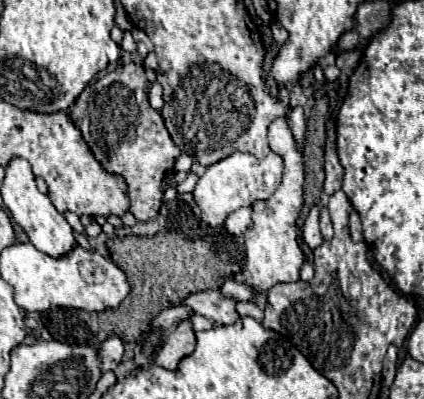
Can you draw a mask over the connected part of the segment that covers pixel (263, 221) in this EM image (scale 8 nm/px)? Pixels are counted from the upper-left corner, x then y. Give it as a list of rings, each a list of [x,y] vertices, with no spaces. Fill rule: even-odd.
[[[281,116],[269,124],[269,148],[283,158],[283,180],[275,194],[269,200],[253,202],[253,216],[251,228],[245,230],[245,248],[247,248],[247,262],[245,272],[233,274],[235,282],[243,282],[253,288],[253,296],[269,290],[279,282],[297,282],[299,270],[305,262],[303,252],[297,244],[297,218],[303,206],[303,154],[297,148],[295,136],[291,134],[289,118]]]

